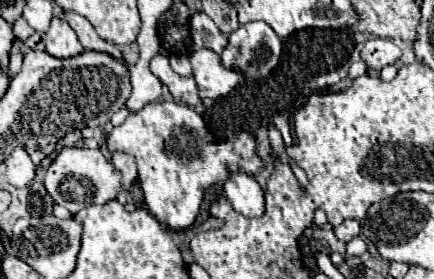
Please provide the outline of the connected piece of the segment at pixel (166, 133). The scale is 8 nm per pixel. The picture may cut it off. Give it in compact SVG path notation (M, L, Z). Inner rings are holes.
M152 102L146 104L138 114L130 114L126 122L114 128L108 136L108 150L120 150L136 156L138 162L138 180L144 192L144 200L148 210L158 218L158 222L166 224L172 230L186 230L194 224L198 210L202 206L204 190L212 184L222 186L228 174L236 172L238 168L246 170L248 174L256 174L262 170L262 160L254 154L256 140L250 132L240 132L222 144L214 144L212 134L206 130L202 116L198 116L192 108L176 104L176 102Z

